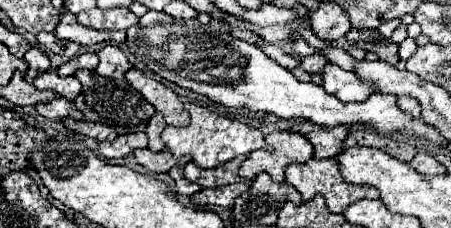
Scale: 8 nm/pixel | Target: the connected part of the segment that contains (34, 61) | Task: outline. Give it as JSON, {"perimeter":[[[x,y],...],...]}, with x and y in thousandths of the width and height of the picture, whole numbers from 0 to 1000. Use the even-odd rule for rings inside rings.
{"perimeter":[[[69,211],[55,228],[51,263],[64,281],[64,307],[55,325],[55,351],[60,360],[73,360],[86,325],[104,316],[113,298],[113,272],[109,272],[109,246],[100,228],[91,228],[86,211]]]}

